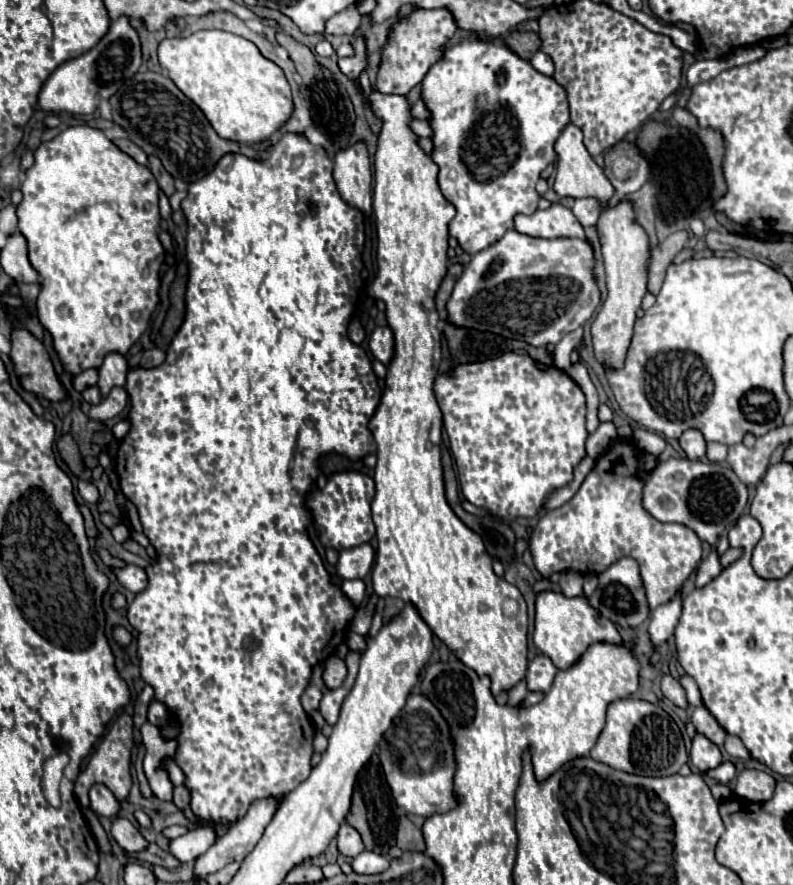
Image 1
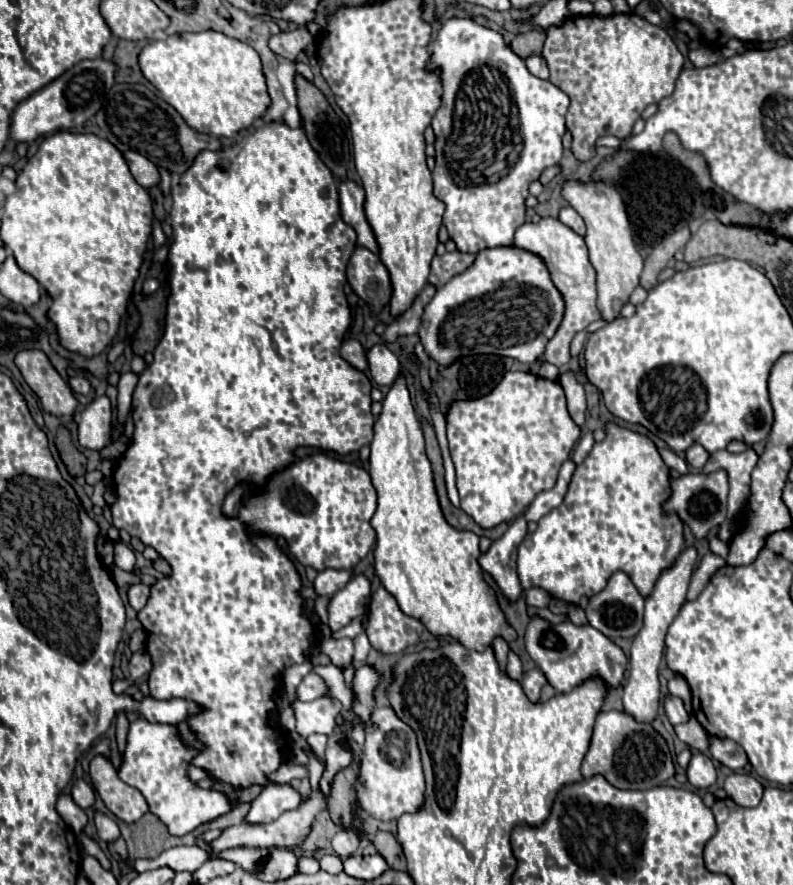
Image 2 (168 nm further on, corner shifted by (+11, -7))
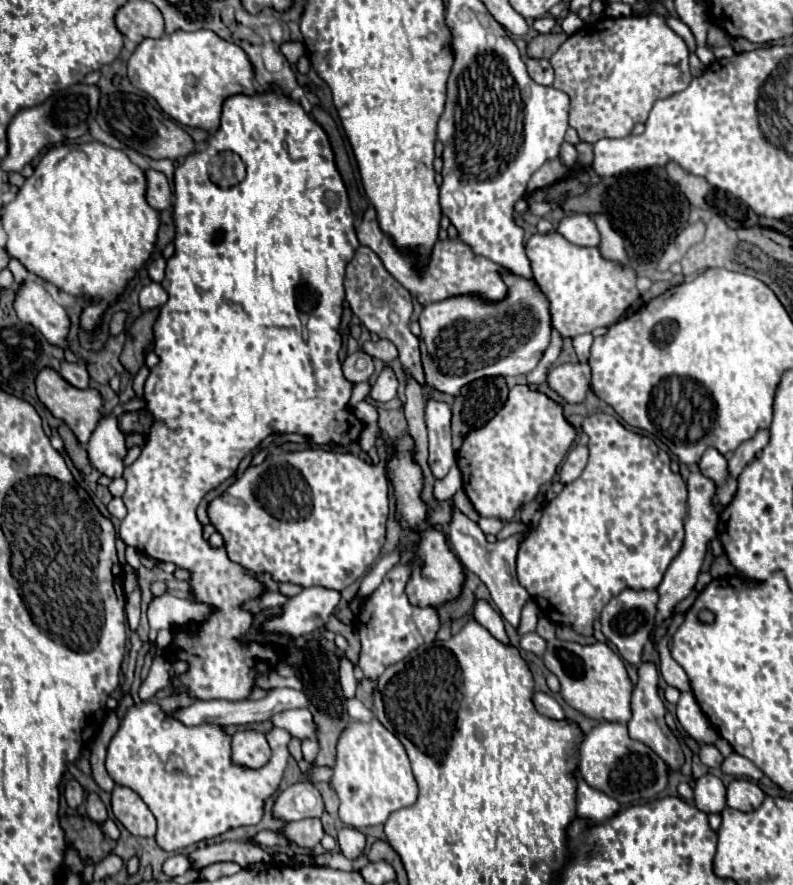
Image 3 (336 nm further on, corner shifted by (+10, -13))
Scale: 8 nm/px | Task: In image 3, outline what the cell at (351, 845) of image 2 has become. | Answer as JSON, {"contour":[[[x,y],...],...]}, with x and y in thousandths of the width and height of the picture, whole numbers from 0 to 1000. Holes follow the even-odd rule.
{"contour":[[[431,936],[426,940],[426,956],[436,969],[451,969],[459,960],[459,954],[462,954],[462,947],[449,936]]]}

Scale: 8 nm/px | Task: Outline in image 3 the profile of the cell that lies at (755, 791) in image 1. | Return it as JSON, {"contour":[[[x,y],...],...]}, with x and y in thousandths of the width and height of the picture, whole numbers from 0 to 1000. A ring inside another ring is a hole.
{"contour":[[[927,879],[918,886],[916,904],[921,913],[936,915],[936,918],[951,918],[953,913],[958,913],[963,904],[963,895],[943,880]]]}

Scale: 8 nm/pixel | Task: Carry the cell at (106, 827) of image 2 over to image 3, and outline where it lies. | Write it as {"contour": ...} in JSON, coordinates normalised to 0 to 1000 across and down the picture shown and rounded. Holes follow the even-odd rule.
{"contour":[[[113,897],[108,904],[108,918],[113,922],[113,927],[119,927],[121,931],[131,931],[136,927],[136,918],[134,911],[129,908],[129,904],[121,897]]]}

